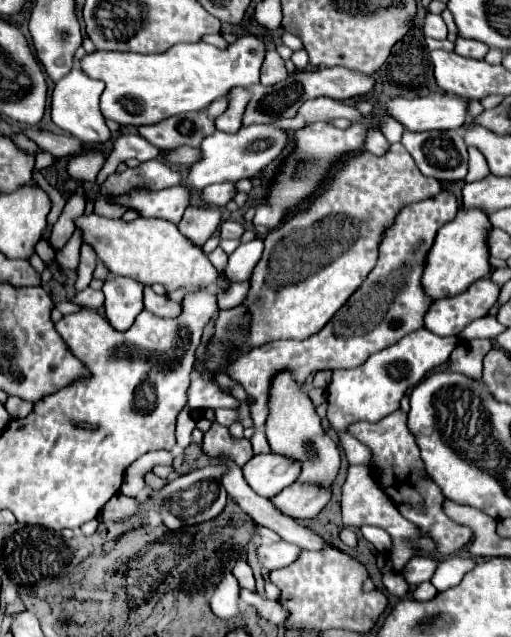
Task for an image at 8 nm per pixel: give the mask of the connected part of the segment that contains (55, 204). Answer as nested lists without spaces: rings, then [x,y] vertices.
[[[34,169],[33,170],[33,178],[34,180],[48,193],[50,200],[52,201],[52,209],[47,217],[47,231],[42,235],[43,239],[48,240],[53,225],[58,220],[60,214],[63,211],[63,208],[66,204],[66,200],[63,194],[53,186],[51,186],[41,174],[41,171]]]

